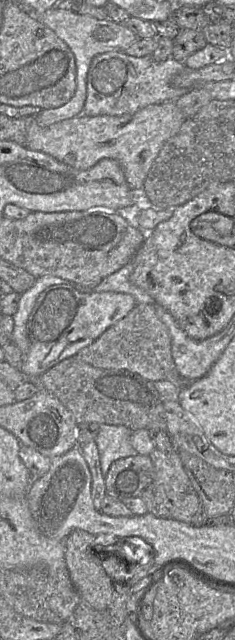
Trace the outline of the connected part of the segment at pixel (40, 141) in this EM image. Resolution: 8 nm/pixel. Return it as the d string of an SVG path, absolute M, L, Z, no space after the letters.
M175 101L151 104L135 113L121 116L81 114L48 127L41 127L37 116L34 116L29 126L26 146L78 170L89 169L104 158L116 160L129 187L140 190L162 146L179 132L186 119Z

